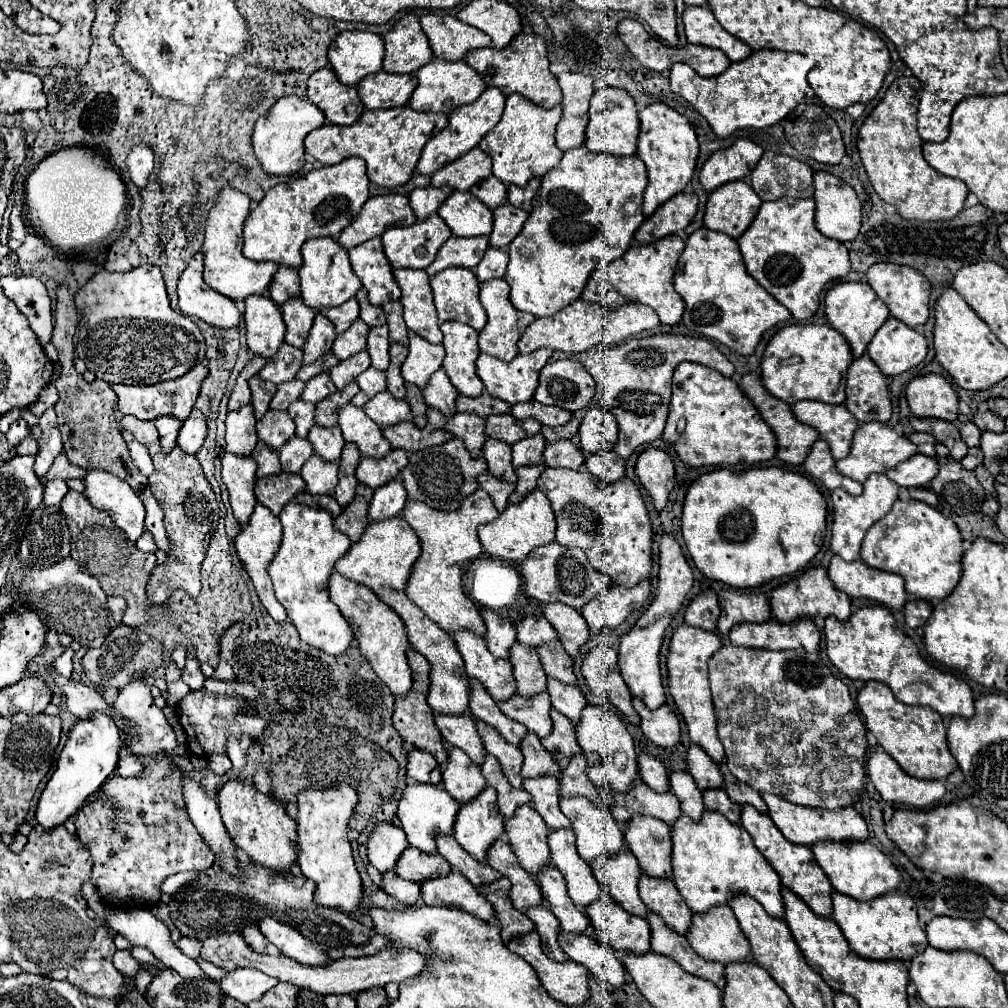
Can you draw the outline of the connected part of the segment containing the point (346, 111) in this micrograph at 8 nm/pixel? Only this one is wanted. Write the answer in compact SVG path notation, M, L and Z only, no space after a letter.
M330 66L320 68L310 76L308 100L316 104L332 124L350 126L364 112L356 86L342 84Z

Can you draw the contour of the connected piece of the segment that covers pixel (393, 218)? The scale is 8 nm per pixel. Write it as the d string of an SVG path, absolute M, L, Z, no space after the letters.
M380 194L368 198L368 202L358 212L356 220L346 226L338 242L350 250L372 236L382 236L390 226L410 226L416 222L416 216L410 208L410 202L402 194Z

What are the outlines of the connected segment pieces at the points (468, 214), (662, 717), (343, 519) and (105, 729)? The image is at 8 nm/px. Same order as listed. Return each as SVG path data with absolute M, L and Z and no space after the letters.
M454 192L438 214L454 236L488 236L492 232L492 210L470 192Z
M636 696L632 698L632 704L642 718L640 728L646 738L650 738L654 744L662 748L672 748L680 740L680 722L678 722L678 716L672 712L672 708L662 704L660 708L650 710Z
M358 484L356 488L356 496L354 500L342 510L342 514L334 520L334 526L346 534L352 542L356 542L360 538L360 534L364 532L364 528L370 524L368 518L368 504L372 500L374 490L366 488L364 484Z
M96 712L86 720L78 720L66 740L66 746L62 748L56 764L56 772L48 780L40 800L38 800L38 810L36 810L36 820L44 828L54 828L56 824L66 822L72 814L76 814L82 806L82 802L94 794L104 780L110 776L110 772L116 768L118 762L118 752L122 746L120 730L114 724L114 720L104 714Z

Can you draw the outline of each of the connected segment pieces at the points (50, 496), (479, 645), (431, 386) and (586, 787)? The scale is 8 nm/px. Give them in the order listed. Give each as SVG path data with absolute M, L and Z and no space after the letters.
M48 480L44 486L44 504L58 506L66 496L66 492L68 492L68 486L64 480Z
M458 630L454 632L454 642L464 660L466 674L480 680L496 702L508 700L516 692L510 662L492 656L482 636L476 636L470 630Z
M444 368L434 372L432 378L428 380L426 388L424 388L426 404L432 406L432 408L438 408L442 414L452 416L456 412L456 404L454 404L456 398L458 398L458 392L452 386L452 382L448 380Z
M584 754L572 756L570 764L560 772L560 794L562 796L586 796L588 800L594 800L594 804L602 804L602 796L592 784L592 780L586 776L586 760Z

